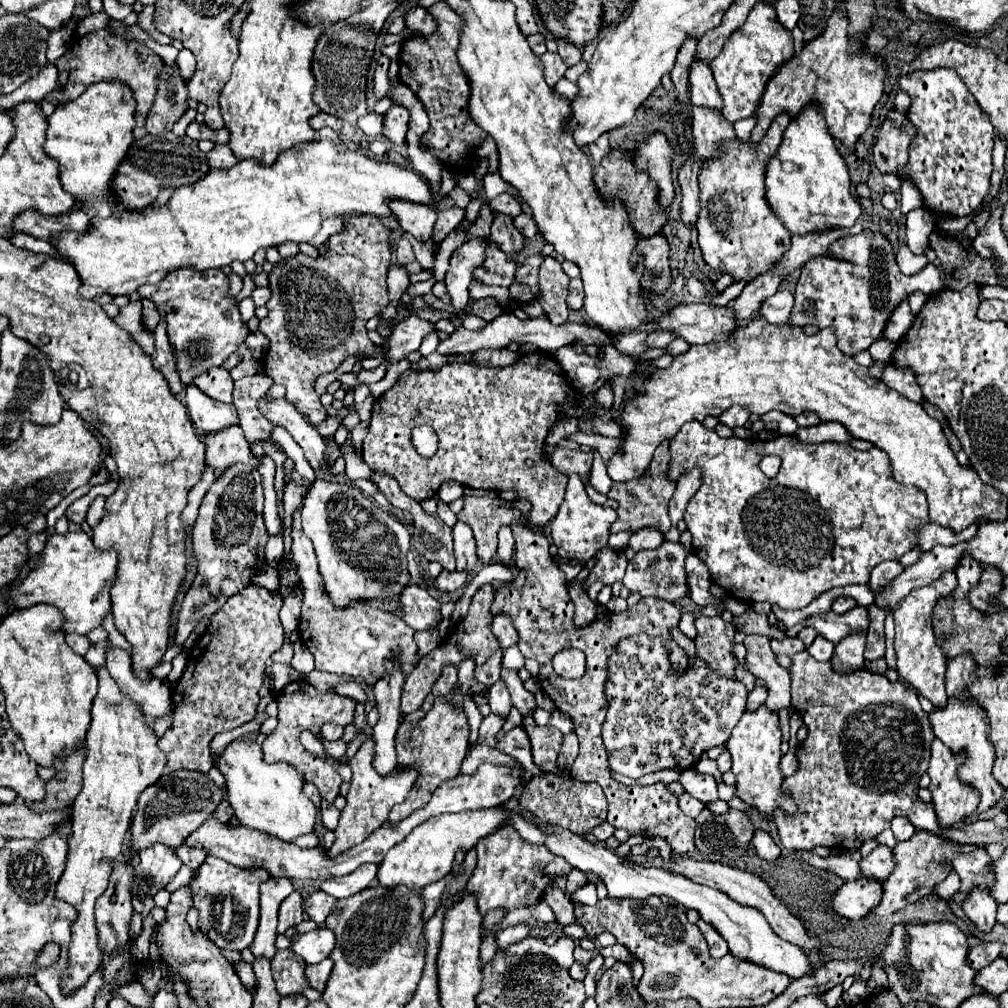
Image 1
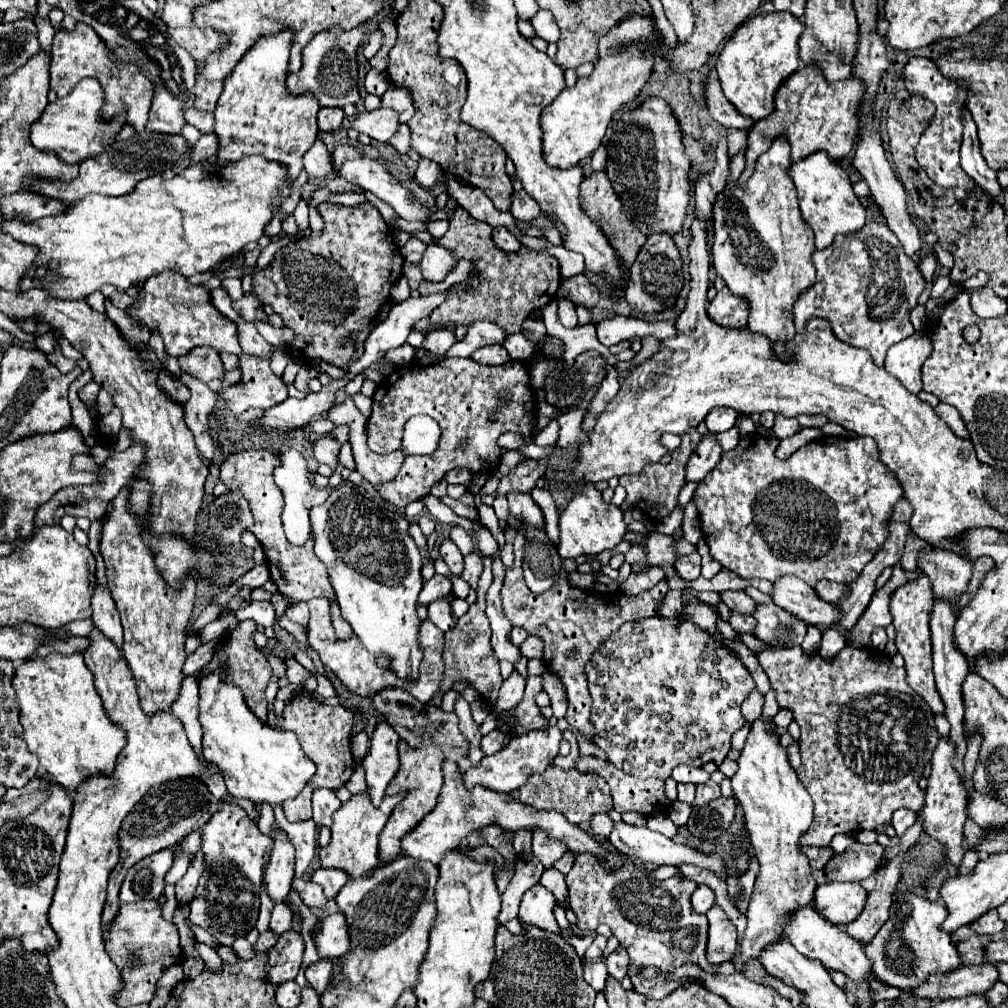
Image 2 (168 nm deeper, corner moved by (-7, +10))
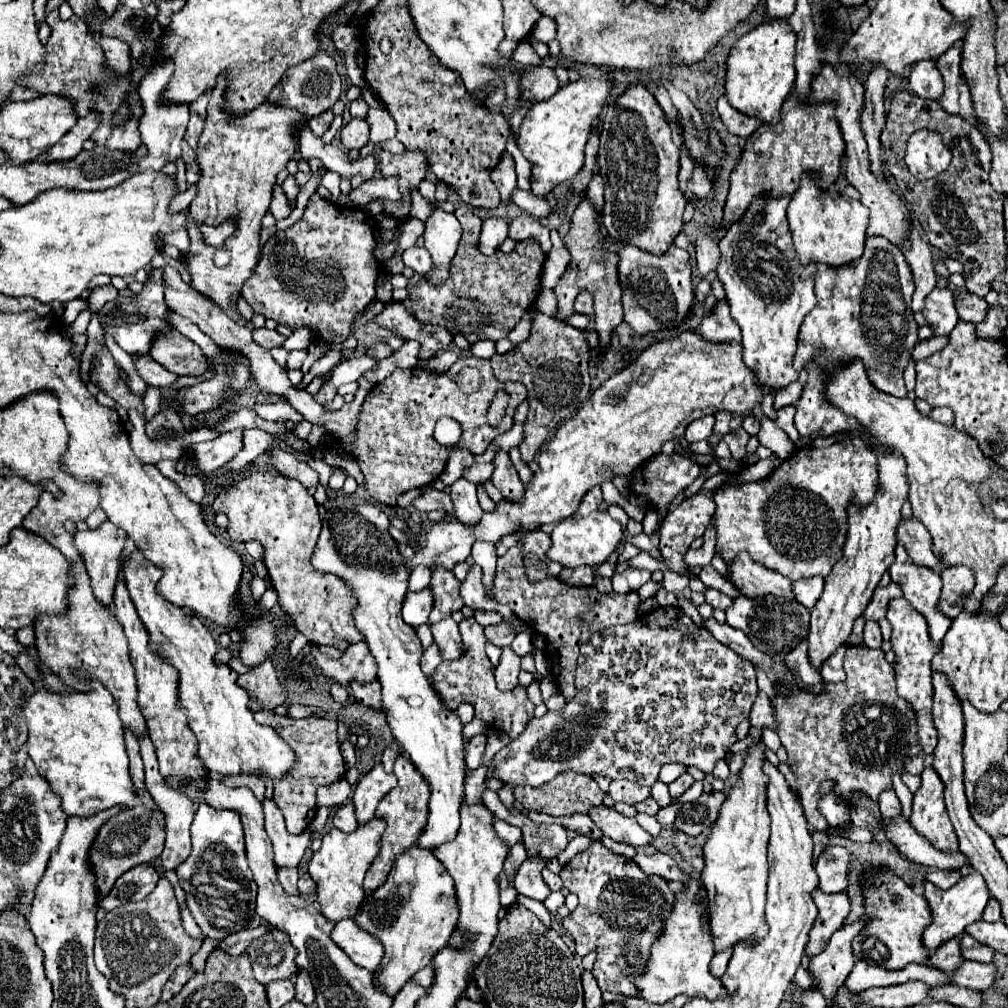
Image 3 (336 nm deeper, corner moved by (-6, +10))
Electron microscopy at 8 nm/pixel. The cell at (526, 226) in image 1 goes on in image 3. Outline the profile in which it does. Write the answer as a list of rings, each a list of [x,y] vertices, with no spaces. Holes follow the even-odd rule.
[[[504,151],[500,155],[498,165],[492,169],[490,173],[492,183],[498,187],[500,195],[502,195],[502,203],[510,201],[510,193],[516,189],[516,173],[514,173],[514,159],[508,151]]]

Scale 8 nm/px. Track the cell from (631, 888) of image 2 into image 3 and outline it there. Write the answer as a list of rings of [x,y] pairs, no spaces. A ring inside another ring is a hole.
[[[594,841],[586,851],[570,859],[560,871],[560,879],[564,887],[578,897],[578,907],[562,919],[562,927],[574,937],[576,955],[598,953],[592,975],[602,991],[638,997],[630,975],[642,973],[650,945],[662,931],[662,921],[670,915],[674,893],[662,877],[646,875],[632,859],[612,853],[600,841]],[[626,935],[634,937],[634,941],[628,943],[638,943],[638,953],[642,955],[624,955],[628,945]]]

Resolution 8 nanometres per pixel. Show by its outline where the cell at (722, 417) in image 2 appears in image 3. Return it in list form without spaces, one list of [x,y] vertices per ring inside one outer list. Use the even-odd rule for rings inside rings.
[[[714,415],[694,421],[686,429],[686,441],[688,443],[696,443],[696,441],[702,441],[702,439],[708,439],[712,435],[712,427],[714,427]]]

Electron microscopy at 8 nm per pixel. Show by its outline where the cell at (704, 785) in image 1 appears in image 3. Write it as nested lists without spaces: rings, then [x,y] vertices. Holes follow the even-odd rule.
[[[668,763],[668,765],[664,765],[662,769],[660,769],[659,780],[662,783],[672,783],[678,775],[682,775],[686,771],[686,767],[684,765],[678,765],[678,763]]]

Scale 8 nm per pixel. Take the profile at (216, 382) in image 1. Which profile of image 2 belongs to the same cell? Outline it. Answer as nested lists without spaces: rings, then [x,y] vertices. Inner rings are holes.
[[[207,347],[191,349],[187,355],[179,357],[179,365],[185,373],[197,377],[203,383],[223,381],[225,377],[225,367],[215,349],[207,349]]]

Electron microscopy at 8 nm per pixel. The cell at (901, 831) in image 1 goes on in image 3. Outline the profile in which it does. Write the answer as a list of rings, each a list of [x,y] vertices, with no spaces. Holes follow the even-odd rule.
[[[886,789],[886,791],[880,793],[878,807],[880,807],[882,817],[896,817],[896,815],[902,813],[900,811],[900,801],[898,801],[898,797],[896,797],[896,793],[892,789]]]

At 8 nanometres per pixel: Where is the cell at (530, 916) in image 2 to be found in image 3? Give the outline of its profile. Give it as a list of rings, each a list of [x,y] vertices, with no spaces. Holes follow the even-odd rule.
[[[528,857],[516,873],[516,879],[514,879],[516,891],[520,895],[544,901],[550,895],[550,889],[542,881],[542,875],[540,875],[542,869],[544,869],[544,859],[542,857],[534,857],[534,859]]]

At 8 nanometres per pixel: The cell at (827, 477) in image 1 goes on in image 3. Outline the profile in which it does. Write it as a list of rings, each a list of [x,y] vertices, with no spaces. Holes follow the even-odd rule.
[[[860,437],[840,439],[830,447],[816,449],[816,459],[810,455],[808,449],[796,449],[792,457],[786,459],[778,469],[774,469],[774,473],[770,473],[766,479],[740,487],[724,485],[716,491],[716,549],[724,555],[726,563],[730,563],[740,551],[748,551],[754,561],[772,571],[778,571],[784,577],[790,577],[792,581],[814,575],[826,577],[838,557],[842,557],[840,551],[848,531],[846,505],[850,501],[860,505],[870,503],[878,489],[876,479],[876,457],[872,455],[872,451],[868,451],[866,443]]]

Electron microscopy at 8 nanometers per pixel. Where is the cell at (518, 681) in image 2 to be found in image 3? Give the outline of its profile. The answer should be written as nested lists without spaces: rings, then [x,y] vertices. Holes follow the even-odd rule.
[[[504,647],[500,655],[500,663],[496,665],[496,683],[498,689],[510,691],[518,685],[518,673],[520,673],[520,657],[510,649]]]

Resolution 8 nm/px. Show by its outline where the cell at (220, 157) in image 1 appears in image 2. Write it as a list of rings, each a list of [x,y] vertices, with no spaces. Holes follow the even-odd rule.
[[[215,133],[203,135],[203,137],[195,143],[195,153],[191,153],[191,159],[193,159],[195,163],[203,163],[203,161],[207,161],[209,157],[217,157],[217,151],[219,151],[217,141],[219,141],[219,137],[217,137]]]

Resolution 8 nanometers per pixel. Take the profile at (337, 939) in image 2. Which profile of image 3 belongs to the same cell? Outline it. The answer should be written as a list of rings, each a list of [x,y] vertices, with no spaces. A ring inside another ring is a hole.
[[[352,919],[334,925],[332,941],[338,943],[358,967],[364,967],[370,973],[378,971],[380,961],[384,957],[384,947],[378,941],[378,937],[370,935],[364,929],[358,929],[358,925]]]

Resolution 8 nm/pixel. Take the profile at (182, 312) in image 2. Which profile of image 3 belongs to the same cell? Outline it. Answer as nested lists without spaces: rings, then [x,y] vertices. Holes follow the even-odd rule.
[[[156,269],[156,271],[152,271],[150,279],[144,283],[144,289],[140,293],[132,293],[130,289],[118,291],[118,297],[114,301],[106,303],[98,311],[98,319],[100,319],[100,325],[102,325],[104,333],[112,335],[112,339],[126,353],[148,355],[146,349],[150,349],[150,341],[154,339],[154,333],[158,333],[158,329],[168,329],[170,327],[170,325],[166,325],[166,315],[164,313],[170,313],[170,309],[164,303],[162,271]]]

